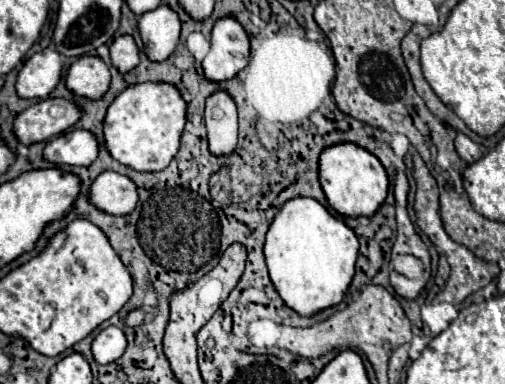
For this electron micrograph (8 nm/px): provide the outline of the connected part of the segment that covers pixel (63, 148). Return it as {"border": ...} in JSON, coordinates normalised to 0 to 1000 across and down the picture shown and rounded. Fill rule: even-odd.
{"border":[[[135,339],[99,365],[87,385],[87,411],[103,427],[178,432],[194,406],[194,365],[174,339]]]}

